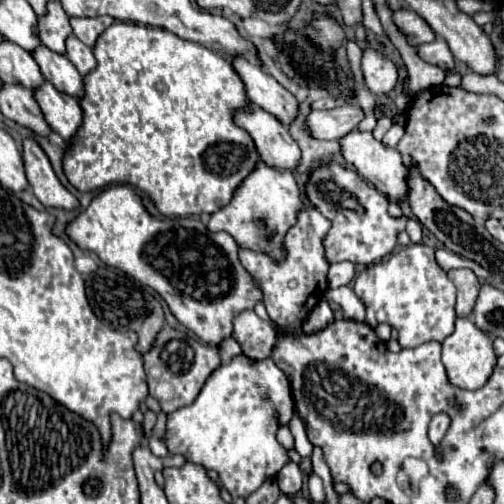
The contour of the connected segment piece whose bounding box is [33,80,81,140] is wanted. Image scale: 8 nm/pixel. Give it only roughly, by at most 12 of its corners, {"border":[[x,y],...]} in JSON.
{"border":[[47,80],[33,90],[49,128],[69,140],[81,106]]}

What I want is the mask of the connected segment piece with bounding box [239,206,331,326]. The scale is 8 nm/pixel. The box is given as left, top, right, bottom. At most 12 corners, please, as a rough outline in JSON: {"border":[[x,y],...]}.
{"border":[[305,206],[283,260],[239,246],[281,326],[305,322],[327,290],[331,222]]}

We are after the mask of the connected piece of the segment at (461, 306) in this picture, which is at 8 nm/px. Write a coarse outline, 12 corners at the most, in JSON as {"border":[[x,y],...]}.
{"border":[[469,268],[447,274],[457,288],[459,316],[471,316],[481,288]]}

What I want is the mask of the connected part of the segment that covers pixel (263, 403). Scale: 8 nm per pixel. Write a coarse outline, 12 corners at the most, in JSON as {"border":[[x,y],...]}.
{"border":[[233,356],[191,406],[167,448],[247,498],[291,462],[293,418],[273,360]]}

